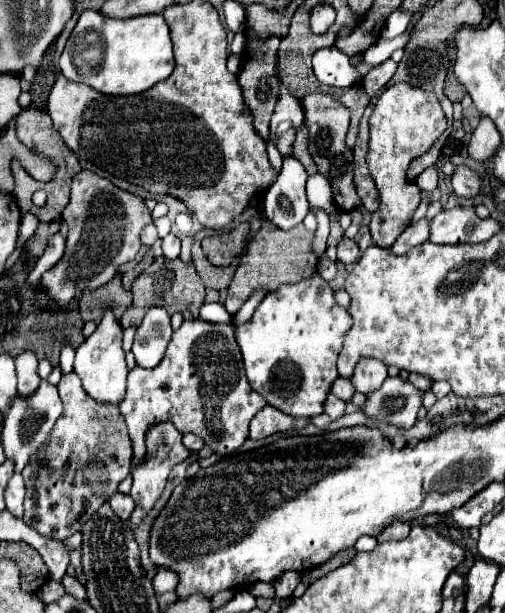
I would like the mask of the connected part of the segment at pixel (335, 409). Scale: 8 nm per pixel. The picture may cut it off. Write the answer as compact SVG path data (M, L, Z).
M329 395L329 397L325 399L323 413L327 413L327 415L329 415L333 421L335 421L335 419L339 419L339 417L345 413L345 401L337 399L335 395Z

